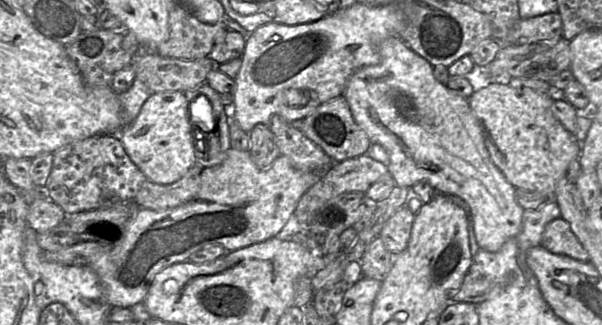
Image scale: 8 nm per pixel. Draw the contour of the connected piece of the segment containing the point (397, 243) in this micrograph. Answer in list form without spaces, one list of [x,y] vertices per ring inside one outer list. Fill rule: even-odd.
[[[404,205],[383,226],[379,236],[393,255],[407,247],[414,218],[415,214]]]

